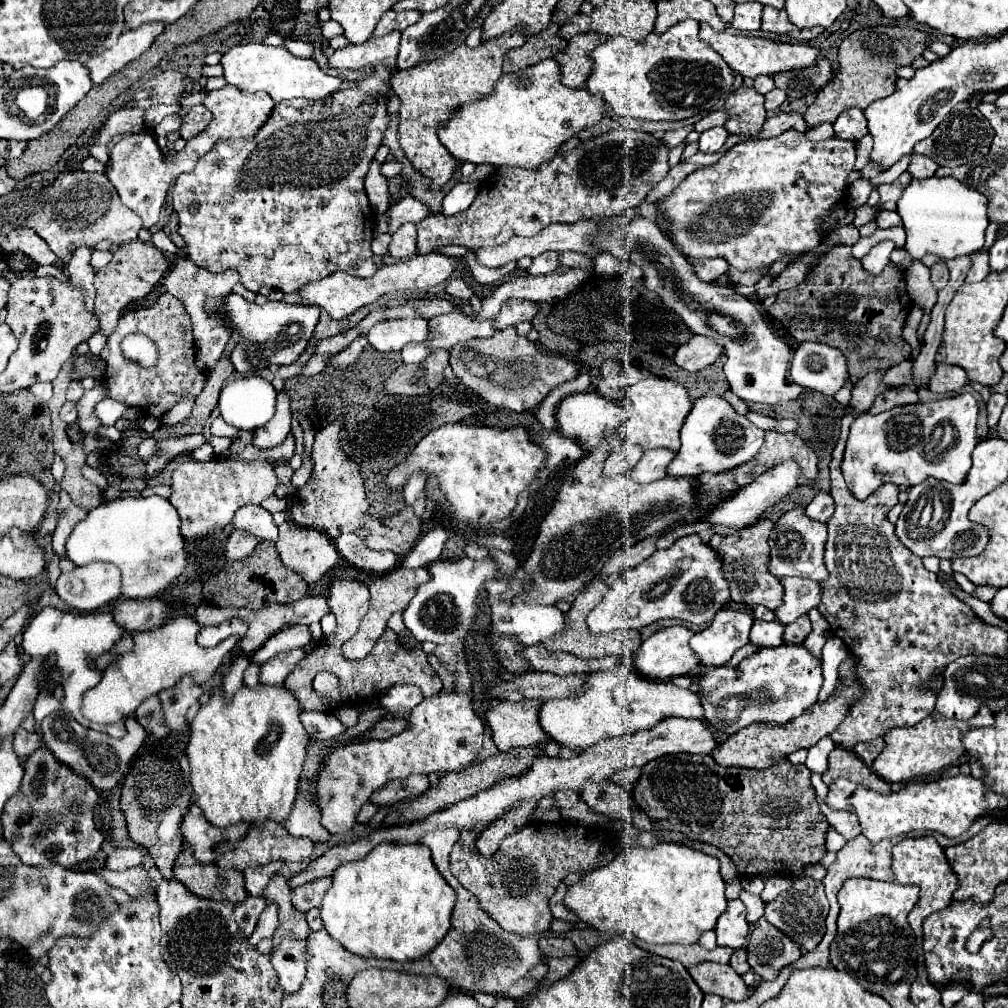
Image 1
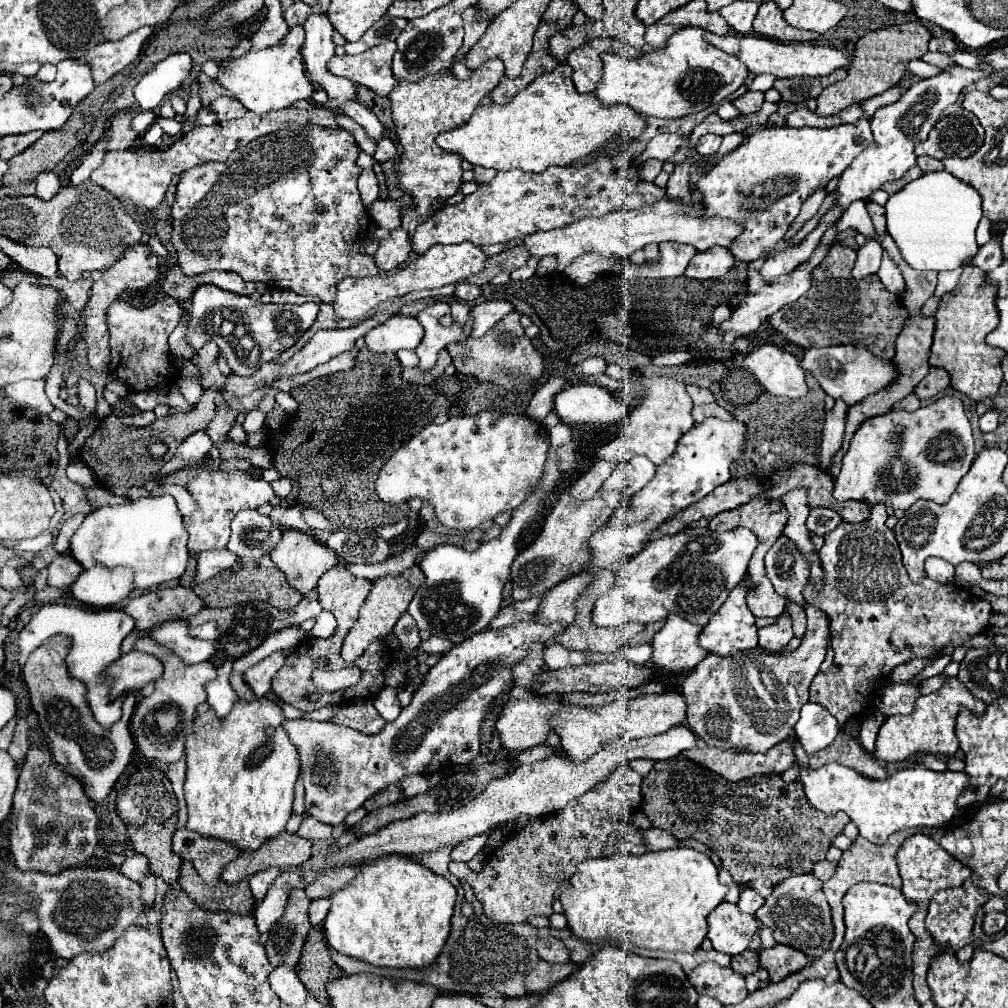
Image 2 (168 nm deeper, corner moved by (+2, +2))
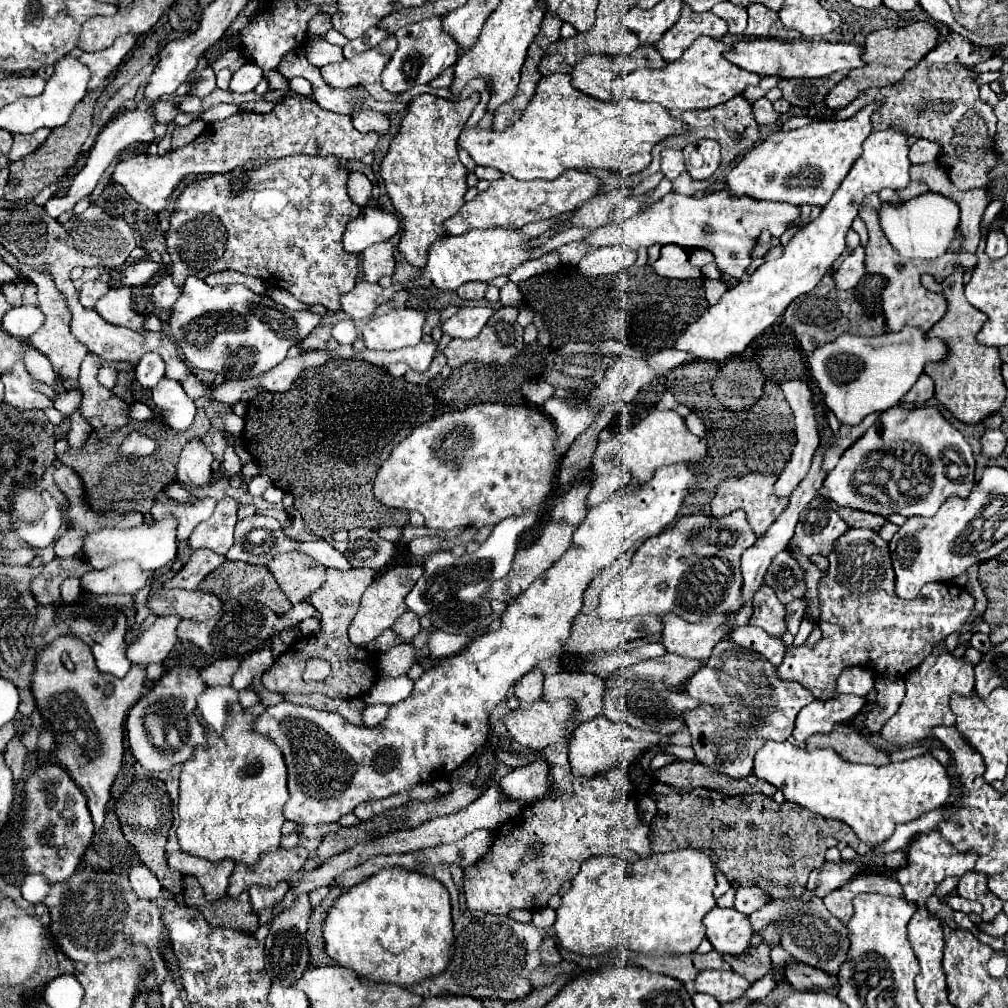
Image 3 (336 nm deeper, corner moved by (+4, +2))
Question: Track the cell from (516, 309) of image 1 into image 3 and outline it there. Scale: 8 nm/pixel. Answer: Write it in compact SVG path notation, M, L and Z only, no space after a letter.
M464 306L442 324L442 332L452 338L476 338L492 314L494 310L488 306Z

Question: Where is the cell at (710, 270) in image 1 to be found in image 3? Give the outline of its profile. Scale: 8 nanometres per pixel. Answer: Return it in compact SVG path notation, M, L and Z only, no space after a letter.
M690 250L690 256L688 256L690 264L696 266L696 268L704 268L706 264L710 264L714 258L708 250Z

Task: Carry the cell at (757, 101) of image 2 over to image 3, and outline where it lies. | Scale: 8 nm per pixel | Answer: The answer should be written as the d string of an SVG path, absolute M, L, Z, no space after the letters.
M760 98L752 104L752 116L756 118L758 124L772 124L778 118L778 112L774 112L772 104L766 98Z

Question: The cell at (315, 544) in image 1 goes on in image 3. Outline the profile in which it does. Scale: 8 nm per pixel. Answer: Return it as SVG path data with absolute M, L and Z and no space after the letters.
M298 550L278 554L268 562L268 570L292 604L306 600L324 582L324 566Z

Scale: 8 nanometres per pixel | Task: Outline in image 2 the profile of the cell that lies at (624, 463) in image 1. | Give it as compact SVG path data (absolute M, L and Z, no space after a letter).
M596 460L594 466L582 474L572 486L570 486L570 496L576 502L584 502L590 500L602 486L602 482L610 476L610 472L614 470L612 462L604 462L604 460Z

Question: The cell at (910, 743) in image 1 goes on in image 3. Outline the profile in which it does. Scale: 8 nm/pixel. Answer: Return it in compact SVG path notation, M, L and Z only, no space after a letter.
M942 644L934 646L932 654L906 676L906 696L898 712L882 726L880 736L890 744L916 744L928 736L936 726L954 726L954 714L950 710L950 696L962 694L972 696L974 692L974 672L972 666L954 658L946 652Z

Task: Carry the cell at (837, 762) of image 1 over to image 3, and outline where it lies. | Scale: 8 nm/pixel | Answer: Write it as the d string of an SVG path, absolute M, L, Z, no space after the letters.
M836 726L828 736L814 736L806 742L806 750L816 750L816 748L832 748L836 754L840 754L842 758L846 758L848 762L854 764L888 764L890 758L888 754L880 752L878 748L874 748L868 740L864 740L866 736L860 732L844 732L844 730L856 730L854 726Z

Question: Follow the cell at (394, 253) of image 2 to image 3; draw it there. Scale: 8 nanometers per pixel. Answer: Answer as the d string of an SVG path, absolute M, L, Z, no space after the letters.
M380 242L370 246L362 254L362 276L368 282L378 282L382 276L390 276L396 266L396 248L392 242Z

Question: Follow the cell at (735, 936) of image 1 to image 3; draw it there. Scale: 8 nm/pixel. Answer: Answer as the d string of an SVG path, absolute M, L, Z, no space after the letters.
M714 908L704 916L706 938L720 954L742 954L754 928L748 926L748 916L734 910L734 908Z

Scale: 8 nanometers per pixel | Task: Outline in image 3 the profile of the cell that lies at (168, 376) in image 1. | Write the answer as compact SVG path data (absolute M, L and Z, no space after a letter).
M126 286L108 290L108 294L96 302L94 310L106 322L112 322L114 326L124 326L124 328L130 328L130 330L136 330L142 334L148 332L144 328L146 316L142 316L130 308L130 288L126 288Z

